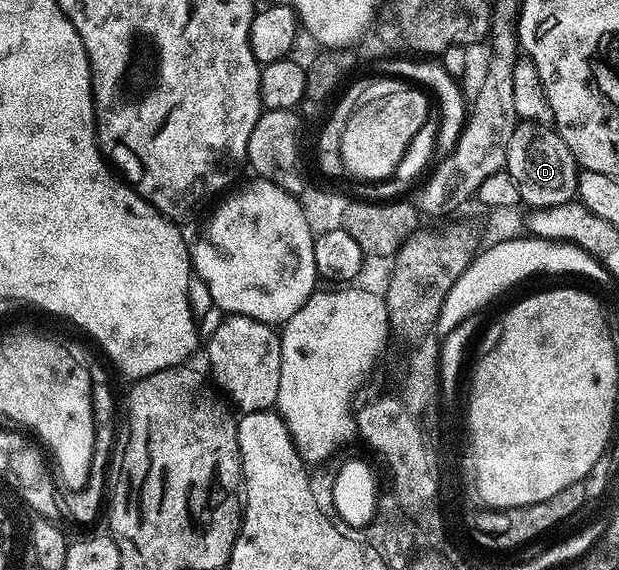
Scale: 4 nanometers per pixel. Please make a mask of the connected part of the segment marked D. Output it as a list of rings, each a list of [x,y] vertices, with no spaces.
[[[534,121],[519,123],[508,143],[504,169],[516,183],[519,202],[523,206],[530,205],[531,210],[548,209],[575,200],[580,166],[568,143],[564,143],[557,129],[551,126],[537,125]]]

